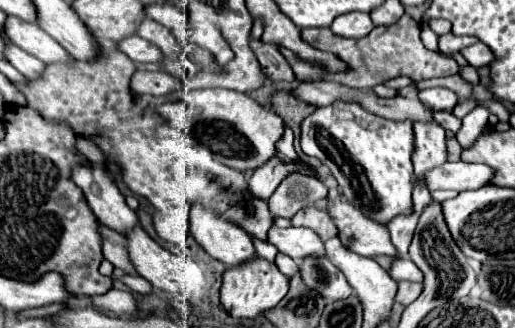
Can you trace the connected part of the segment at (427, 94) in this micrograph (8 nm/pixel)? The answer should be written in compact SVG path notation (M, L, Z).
M431 87L419 91L419 101L431 109L453 111L453 107L457 105L457 95L447 87Z

